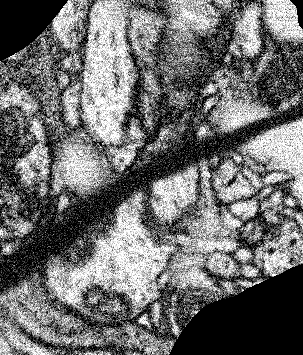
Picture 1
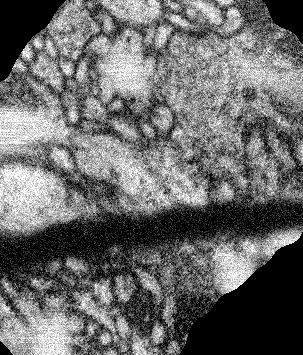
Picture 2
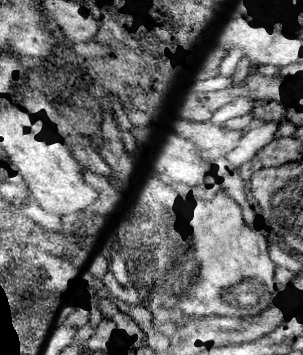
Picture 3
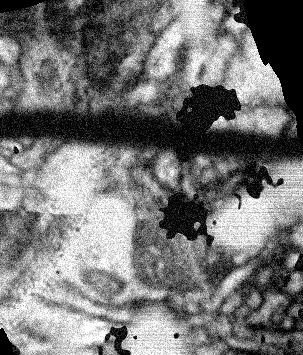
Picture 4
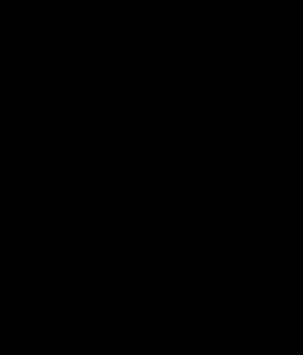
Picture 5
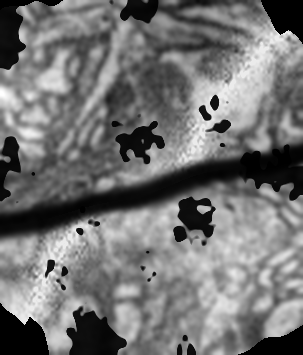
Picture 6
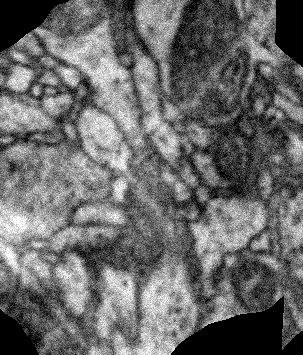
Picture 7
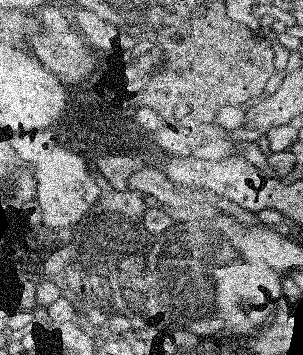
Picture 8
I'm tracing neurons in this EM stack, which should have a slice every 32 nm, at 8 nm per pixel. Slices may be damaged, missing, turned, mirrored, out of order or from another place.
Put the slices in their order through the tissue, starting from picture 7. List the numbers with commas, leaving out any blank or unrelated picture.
7, 8, 2, 4, 6, 3, 1

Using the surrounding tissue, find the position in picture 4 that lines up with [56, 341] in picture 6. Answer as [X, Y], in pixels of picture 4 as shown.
[229, 41]

